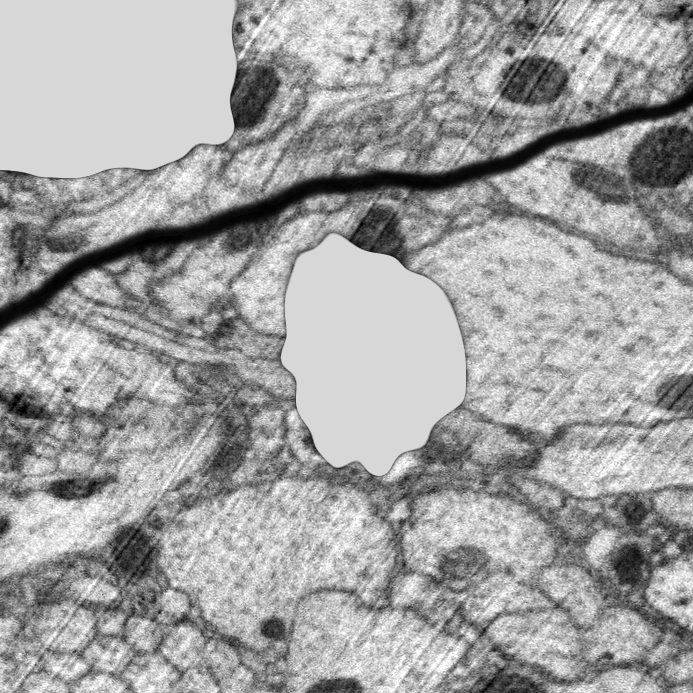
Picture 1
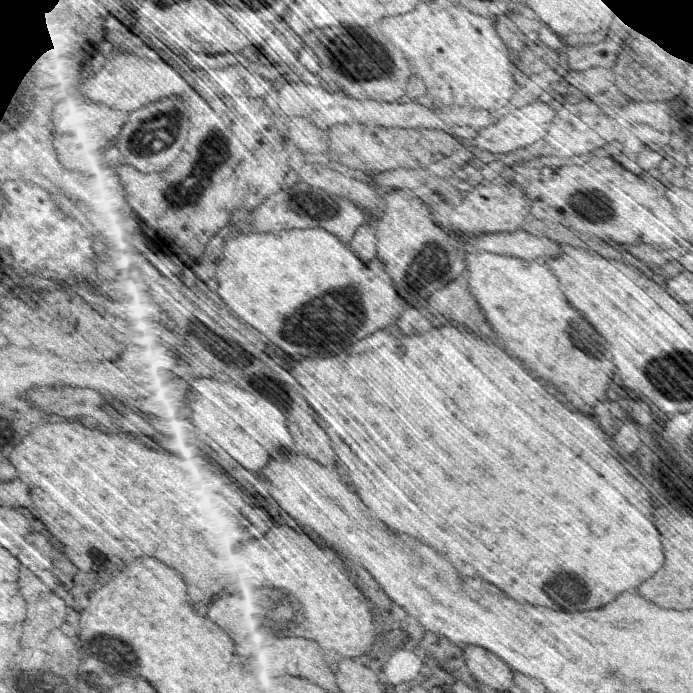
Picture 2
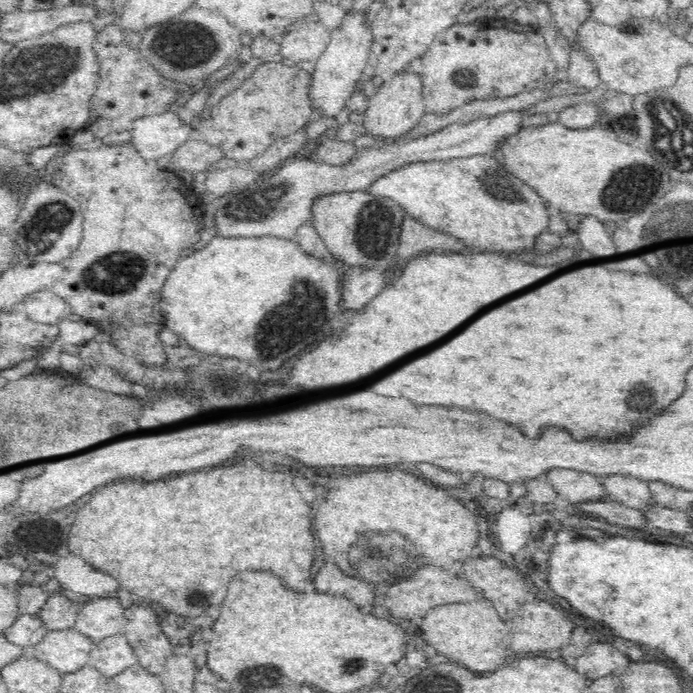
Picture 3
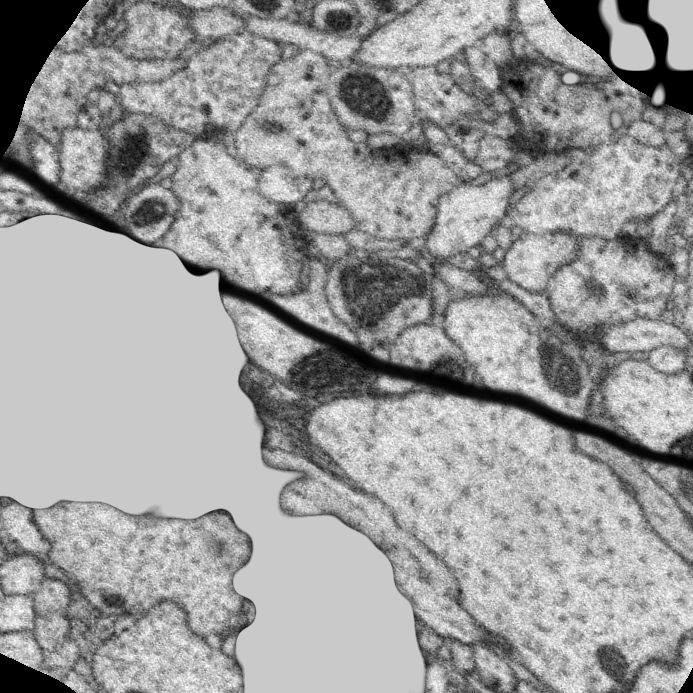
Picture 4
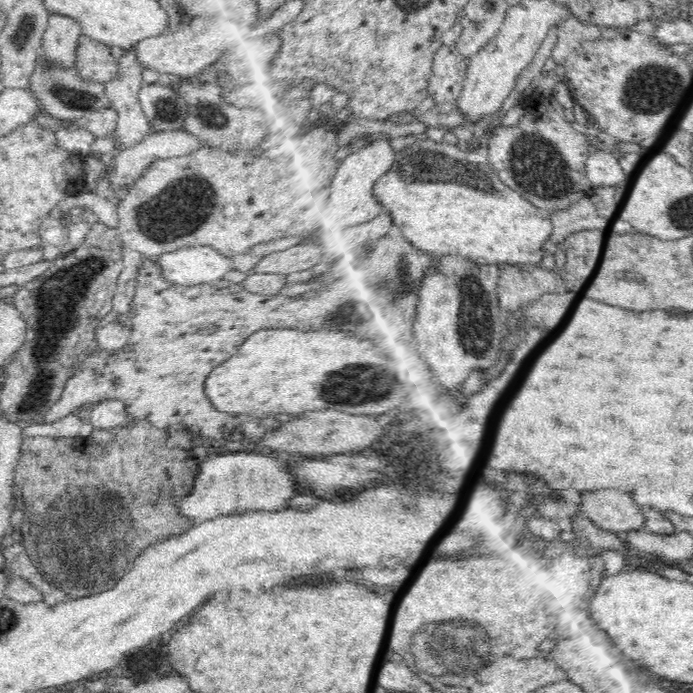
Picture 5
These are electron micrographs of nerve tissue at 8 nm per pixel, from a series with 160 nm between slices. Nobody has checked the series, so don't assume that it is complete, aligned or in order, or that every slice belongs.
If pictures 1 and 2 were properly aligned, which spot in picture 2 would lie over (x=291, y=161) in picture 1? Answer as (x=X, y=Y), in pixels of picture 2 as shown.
(x=361, y=127)

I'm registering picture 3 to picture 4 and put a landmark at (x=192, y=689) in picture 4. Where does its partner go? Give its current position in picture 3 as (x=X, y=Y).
(x=313, y=645)

